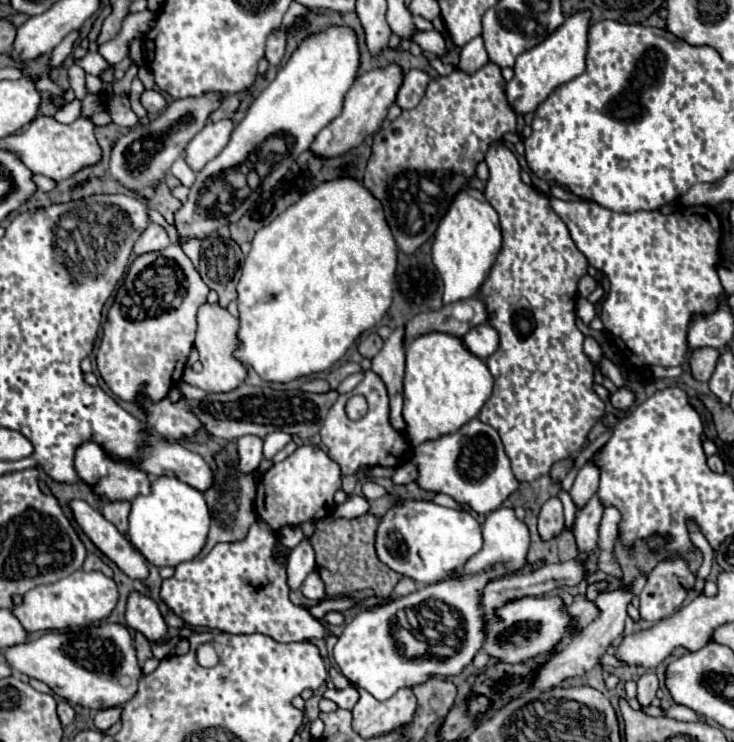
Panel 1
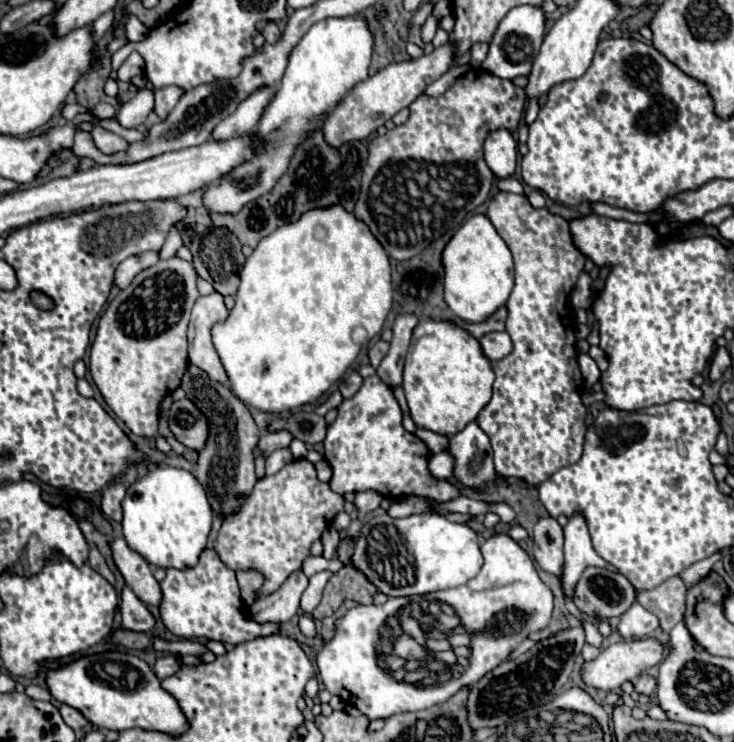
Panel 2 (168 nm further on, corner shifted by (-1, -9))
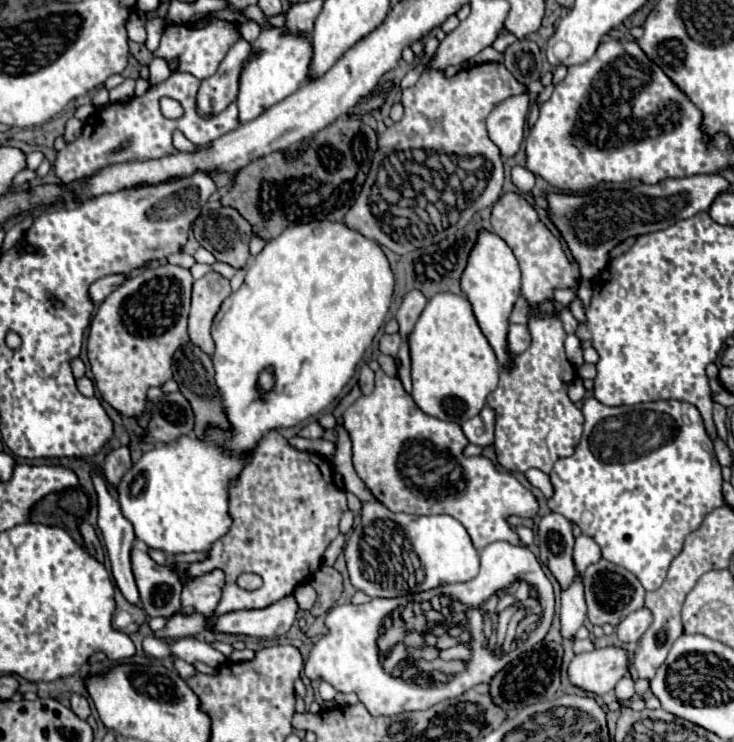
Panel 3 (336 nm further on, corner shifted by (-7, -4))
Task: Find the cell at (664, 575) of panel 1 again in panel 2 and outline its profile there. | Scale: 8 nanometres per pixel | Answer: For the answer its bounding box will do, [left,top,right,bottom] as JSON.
[617,602,659,638]

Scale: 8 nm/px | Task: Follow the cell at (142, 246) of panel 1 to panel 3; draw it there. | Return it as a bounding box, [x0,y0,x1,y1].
[89,273,127,305]

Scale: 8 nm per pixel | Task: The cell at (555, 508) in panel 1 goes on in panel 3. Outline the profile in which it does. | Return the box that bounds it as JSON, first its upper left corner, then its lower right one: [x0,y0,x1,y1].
[539,513,575,589]

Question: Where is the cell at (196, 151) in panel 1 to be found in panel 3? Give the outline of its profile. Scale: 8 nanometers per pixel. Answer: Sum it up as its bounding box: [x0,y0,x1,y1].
[237,27,311,123]

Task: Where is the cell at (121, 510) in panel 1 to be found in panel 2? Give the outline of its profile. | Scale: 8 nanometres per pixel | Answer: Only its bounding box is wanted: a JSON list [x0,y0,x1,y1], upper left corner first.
[101,482,125,522]

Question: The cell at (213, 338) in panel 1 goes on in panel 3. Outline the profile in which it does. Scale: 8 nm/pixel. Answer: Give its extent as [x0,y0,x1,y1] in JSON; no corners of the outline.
[189,273,231,357]

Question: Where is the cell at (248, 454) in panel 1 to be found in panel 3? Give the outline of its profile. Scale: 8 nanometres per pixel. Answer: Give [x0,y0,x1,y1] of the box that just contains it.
[299,421,323,439]

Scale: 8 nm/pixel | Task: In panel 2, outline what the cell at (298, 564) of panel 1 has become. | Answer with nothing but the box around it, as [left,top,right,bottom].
[247,570,307,624]

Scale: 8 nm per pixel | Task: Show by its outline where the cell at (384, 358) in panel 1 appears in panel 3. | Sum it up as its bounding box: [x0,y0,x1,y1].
[397,291,427,337]

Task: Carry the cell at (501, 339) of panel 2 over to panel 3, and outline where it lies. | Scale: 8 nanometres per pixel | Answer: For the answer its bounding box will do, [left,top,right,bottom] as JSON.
[507,325,529,353]

